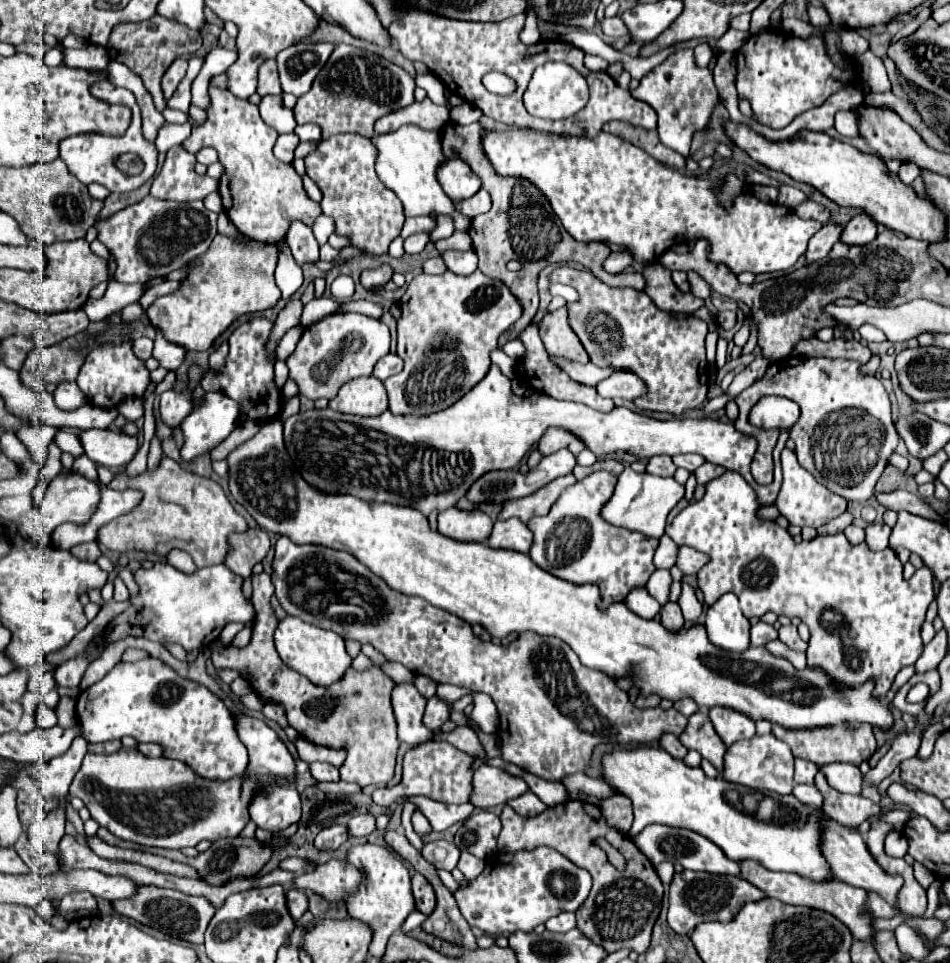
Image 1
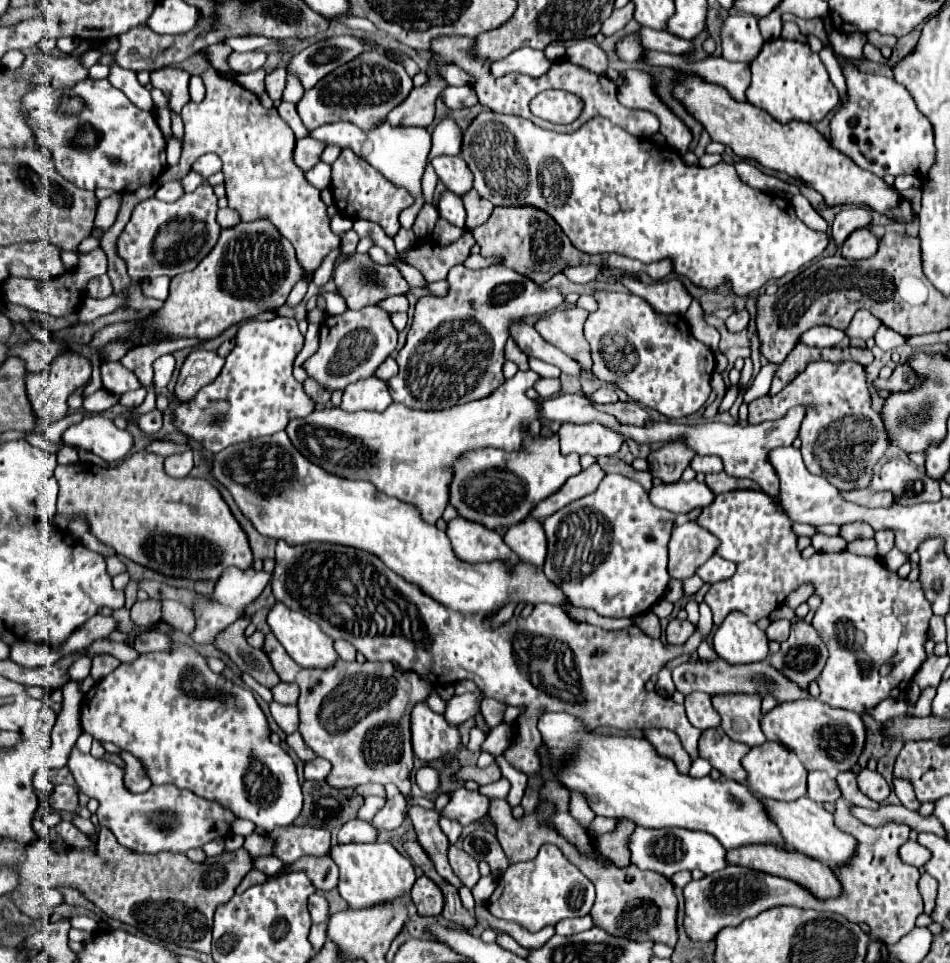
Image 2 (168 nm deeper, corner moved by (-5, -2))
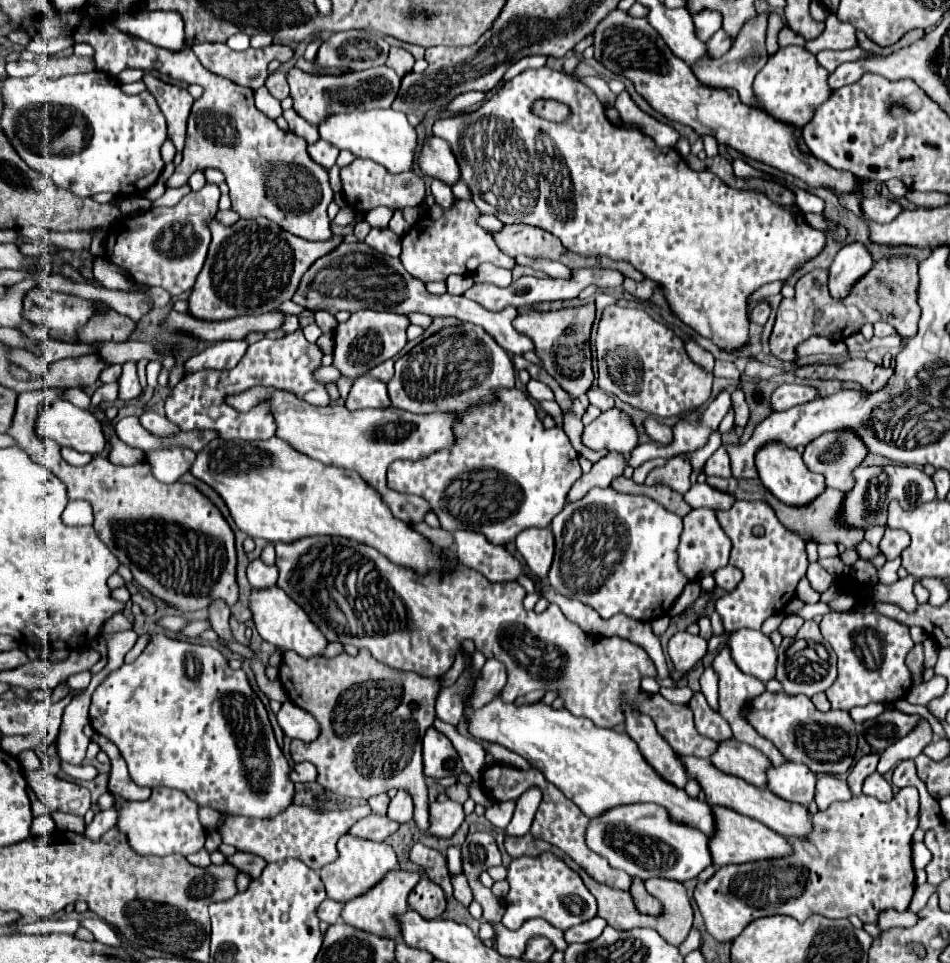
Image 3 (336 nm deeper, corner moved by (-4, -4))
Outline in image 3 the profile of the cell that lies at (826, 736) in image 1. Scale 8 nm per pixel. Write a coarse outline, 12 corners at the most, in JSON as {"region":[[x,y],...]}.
{"region":[[764,692],[748,722],[814,774],[848,772],[848,712]]}

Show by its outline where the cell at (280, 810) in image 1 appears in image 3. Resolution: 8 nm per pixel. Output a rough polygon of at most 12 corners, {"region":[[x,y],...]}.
{"region":[[152,636],[90,724],[138,786],[276,818],[290,766],[246,674]]}

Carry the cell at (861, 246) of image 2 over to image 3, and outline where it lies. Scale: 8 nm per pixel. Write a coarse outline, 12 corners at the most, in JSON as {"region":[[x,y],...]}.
{"region":[[862,242],[846,244],[830,266],[830,292],[846,296],[870,270]]}

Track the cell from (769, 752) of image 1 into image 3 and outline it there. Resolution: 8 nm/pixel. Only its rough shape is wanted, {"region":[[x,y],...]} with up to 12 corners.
{"region":[[784,762],[766,770],[768,790],[808,806],[816,776],[808,766]]}

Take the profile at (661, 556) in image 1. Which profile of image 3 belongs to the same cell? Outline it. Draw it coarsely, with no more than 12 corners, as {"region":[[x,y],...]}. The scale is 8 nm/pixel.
{"region":[[714,510],[684,516],[678,568],[690,582],[728,564]]}

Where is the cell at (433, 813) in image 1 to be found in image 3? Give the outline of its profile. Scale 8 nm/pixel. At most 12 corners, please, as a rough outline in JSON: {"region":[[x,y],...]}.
{"region":[[450,846],[446,852],[452,874],[460,872],[460,848]]}

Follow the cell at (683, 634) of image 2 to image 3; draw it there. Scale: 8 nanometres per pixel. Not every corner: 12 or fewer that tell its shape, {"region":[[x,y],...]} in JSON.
{"region":[[676,632],[668,642],[672,678],[682,678],[706,654],[706,640]]}

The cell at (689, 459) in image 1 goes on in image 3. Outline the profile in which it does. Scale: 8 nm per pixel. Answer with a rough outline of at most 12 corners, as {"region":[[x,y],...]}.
{"region":[[718,448],[706,462],[706,476],[730,478],[730,458]]}

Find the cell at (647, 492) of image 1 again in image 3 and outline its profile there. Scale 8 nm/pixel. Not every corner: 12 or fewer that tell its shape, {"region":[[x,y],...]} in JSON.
{"region":[[694,484],[684,500],[690,508],[728,510],[736,498],[708,484]]}

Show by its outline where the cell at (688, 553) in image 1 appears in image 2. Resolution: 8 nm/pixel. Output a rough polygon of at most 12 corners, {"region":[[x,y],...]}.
{"region":[[721,556],[709,558],[699,570],[705,582],[715,584],[735,574],[735,564]]}

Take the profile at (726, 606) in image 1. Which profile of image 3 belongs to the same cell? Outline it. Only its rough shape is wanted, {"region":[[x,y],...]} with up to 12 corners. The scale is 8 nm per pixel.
{"region":[[758,630],[728,636],[736,666],[762,680],[776,674],[776,648]]}

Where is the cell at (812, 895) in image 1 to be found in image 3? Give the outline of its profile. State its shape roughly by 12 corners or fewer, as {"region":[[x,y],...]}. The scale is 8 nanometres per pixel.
{"region":[[716,806],[716,866],[786,858],[792,846],[764,824]]}

